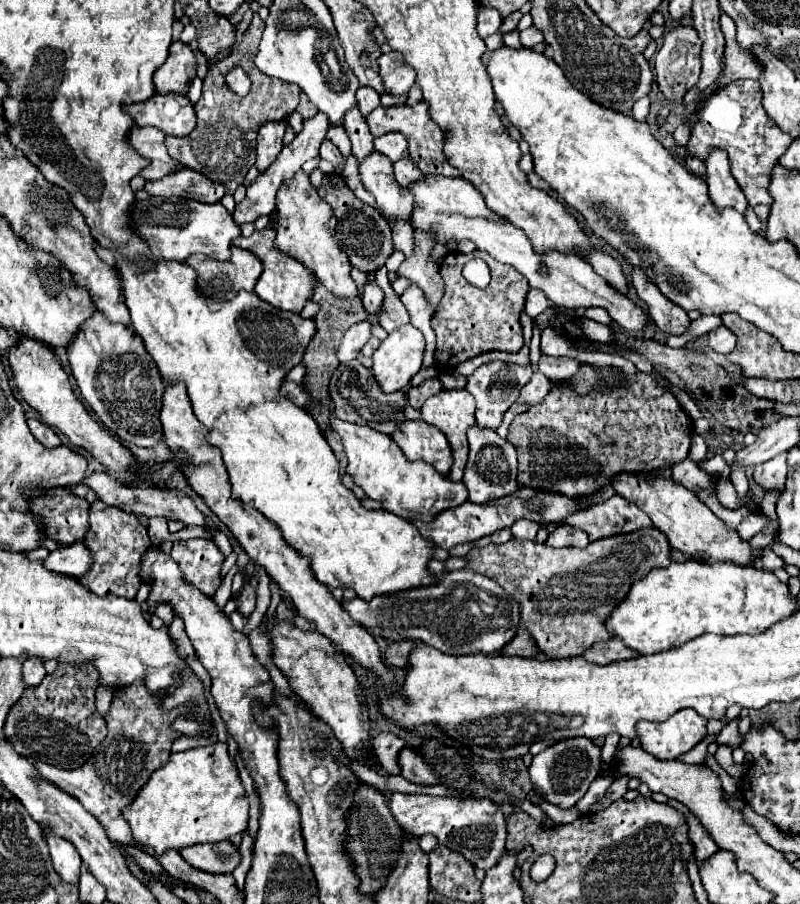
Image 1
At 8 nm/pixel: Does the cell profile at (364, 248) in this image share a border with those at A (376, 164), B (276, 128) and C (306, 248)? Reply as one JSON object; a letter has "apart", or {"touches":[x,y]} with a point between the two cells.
{"A":{"touches":[383,216]},"B":"apart","C":{"touches":[335,228]}}

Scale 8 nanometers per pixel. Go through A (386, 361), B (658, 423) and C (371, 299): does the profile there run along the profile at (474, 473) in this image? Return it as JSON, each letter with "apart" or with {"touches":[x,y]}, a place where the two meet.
{"A":"apart","B":{"touches":[516,459]},"C":"apart"}

